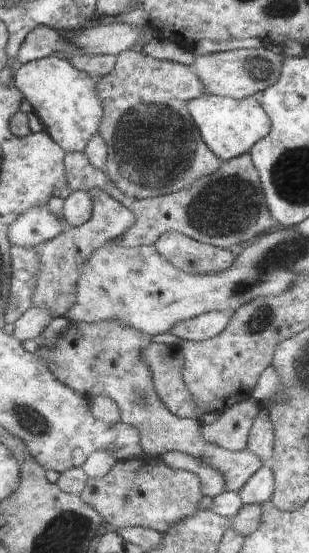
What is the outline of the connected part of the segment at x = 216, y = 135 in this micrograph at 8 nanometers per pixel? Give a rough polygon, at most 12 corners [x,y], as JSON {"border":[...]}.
{"border":[[203,93],[188,109],[224,162],[273,127],[253,96]]}

